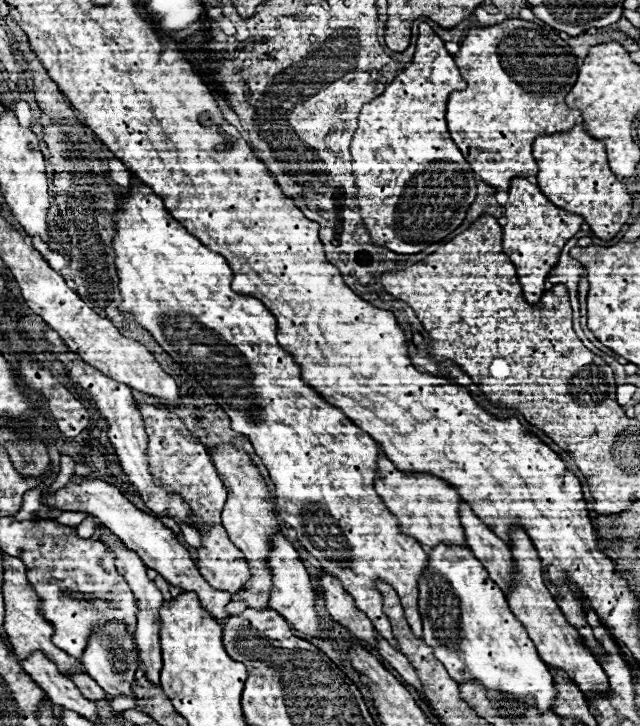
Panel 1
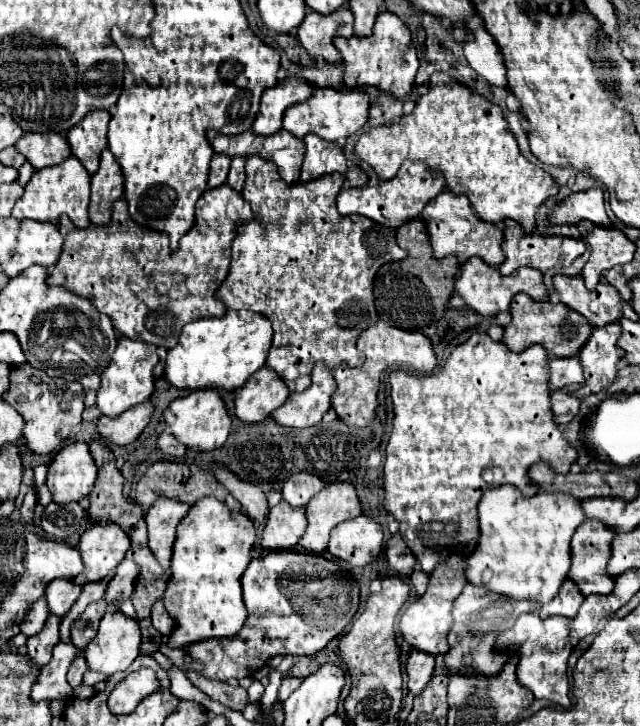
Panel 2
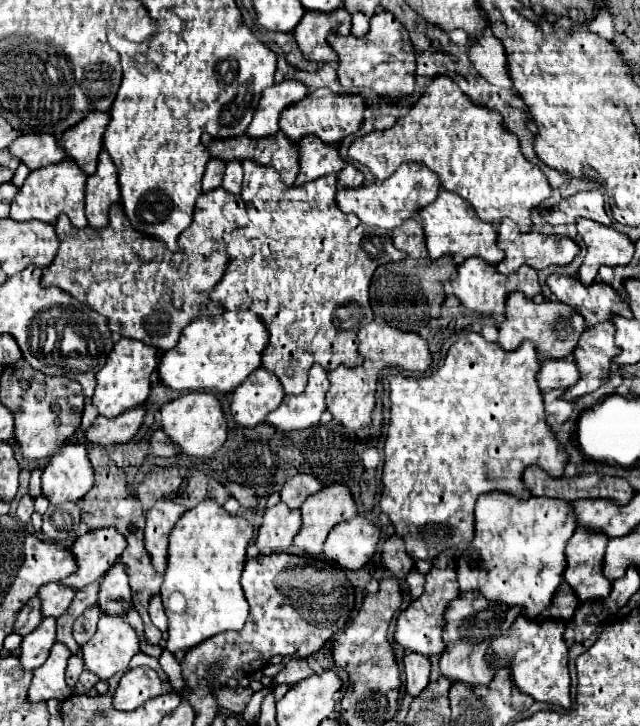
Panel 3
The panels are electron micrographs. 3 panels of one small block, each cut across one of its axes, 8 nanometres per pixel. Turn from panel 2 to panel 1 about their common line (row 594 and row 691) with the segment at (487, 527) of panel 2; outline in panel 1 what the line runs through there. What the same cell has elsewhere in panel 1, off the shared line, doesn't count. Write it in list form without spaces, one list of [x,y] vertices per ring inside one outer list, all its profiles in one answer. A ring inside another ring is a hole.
[[[438,544],[428,554],[426,564],[428,574],[420,574],[418,578],[418,610],[422,616],[422,638],[428,646],[432,646],[434,656],[446,666],[448,674],[456,682],[470,682],[480,680],[486,688],[518,694],[518,696],[534,696],[538,710],[550,710],[554,700],[554,680],[548,672],[548,666],[540,660],[532,640],[528,638],[526,628],[512,616],[504,592],[488,580],[488,572],[476,560],[472,550],[466,546],[452,546],[452,544]]]

